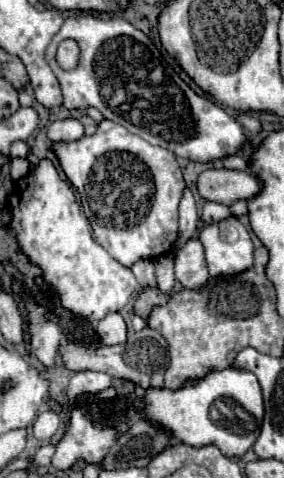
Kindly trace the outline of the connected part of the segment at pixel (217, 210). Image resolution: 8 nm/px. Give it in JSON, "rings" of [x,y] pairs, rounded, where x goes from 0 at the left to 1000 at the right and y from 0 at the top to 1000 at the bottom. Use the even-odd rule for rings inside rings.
{"rings":[[[725,423],[718,435],[711,435],[704,460],[711,460],[718,469],[746,469],[746,464],[775,464],[775,460],[789,460],[789,456],[803,456],[803,452],[810,452],[803,431],[768,427],[768,423]]]}

